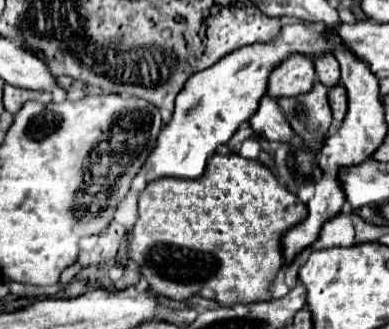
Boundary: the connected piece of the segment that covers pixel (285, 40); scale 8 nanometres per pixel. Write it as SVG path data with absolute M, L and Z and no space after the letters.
M295 23L281 29L275 45L247 45L247 49L229 53L213 67L193 73L175 101L171 121L163 125L157 145L143 165L147 169L147 183L163 177L201 177L207 159L215 153L215 149L227 143L237 127L245 123L251 113L255 113L255 105L259 105L259 97L267 91L267 77L277 61L283 61L291 53L317 55L325 51L329 51L329 45L323 23Z

